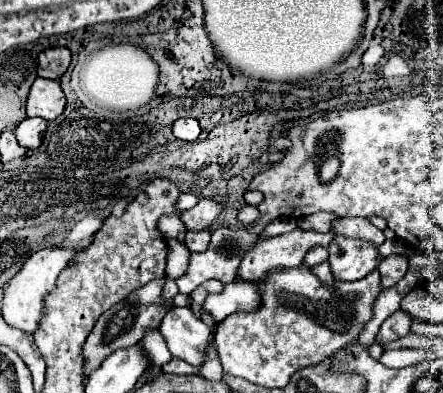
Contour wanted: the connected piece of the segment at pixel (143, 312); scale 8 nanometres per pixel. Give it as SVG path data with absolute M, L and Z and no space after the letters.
M165 278L151 280L141 290L137 288L137 292L131 292L125 300L115 304L111 310L107 310L97 320L97 324L95 324L93 332L89 334L89 338L85 342L85 348L83 348L85 376L89 376L97 366L101 366L105 356L115 352L117 348L125 348L125 346L137 344L141 340L141 336L145 336L145 332L149 332L149 330L153 330L153 328L157 328L161 324L161 320L169 312L169 308L175 308L173 302L165 304L165 300L161 300L161 284L165 284Z

